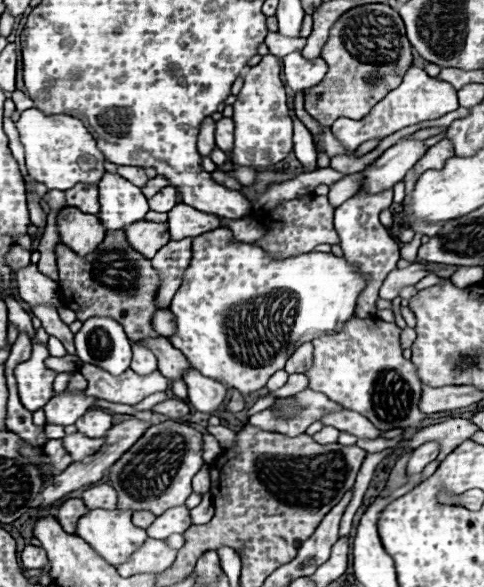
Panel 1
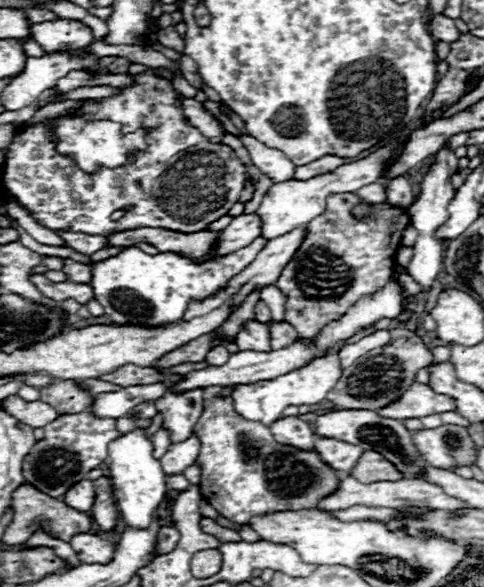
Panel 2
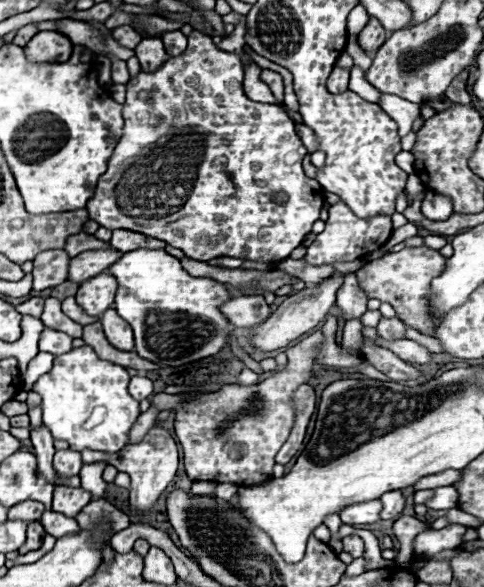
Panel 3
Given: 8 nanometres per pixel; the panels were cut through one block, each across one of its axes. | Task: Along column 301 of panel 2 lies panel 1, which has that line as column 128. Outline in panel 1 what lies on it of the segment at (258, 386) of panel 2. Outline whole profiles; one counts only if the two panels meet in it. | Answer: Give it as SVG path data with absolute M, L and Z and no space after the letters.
M82 364L80 372L88 380L86 396L108 400L114 404L134 406L146 396L154 392L164 392L170 386L170 380L166 380L158 370L150 376L138 376L132 370L124 372L122 376L112 376L98 366Z

